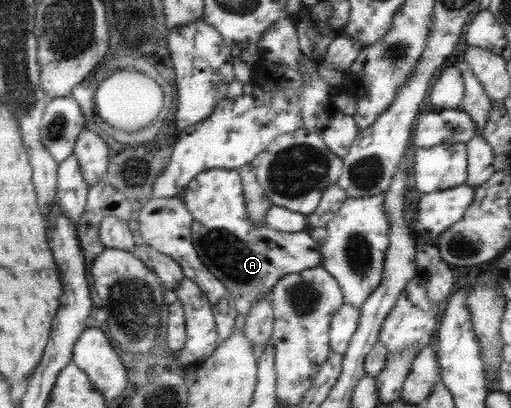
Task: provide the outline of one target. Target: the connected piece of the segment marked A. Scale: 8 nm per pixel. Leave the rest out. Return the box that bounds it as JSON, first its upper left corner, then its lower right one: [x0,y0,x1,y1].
[180,169,322,317]

